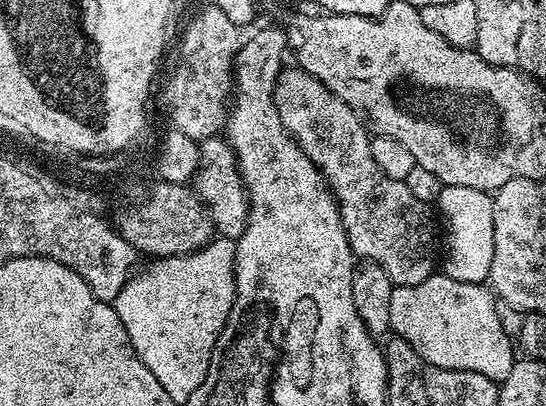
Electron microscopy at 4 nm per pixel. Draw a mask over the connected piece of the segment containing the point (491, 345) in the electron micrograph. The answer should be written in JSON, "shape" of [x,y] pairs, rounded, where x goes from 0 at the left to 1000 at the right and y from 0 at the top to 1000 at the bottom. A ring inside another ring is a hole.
{"shape":[[[799,667],[764,702],[727,702],[720,709],[714,727],[714,810],[723,828],[744,835],[744,845],[751,845],[751,855],[758,855],[758,865],[766,865],[766,874],[795,904],[872,914],[875,924],[890,924],[890,933],[914,943],[938,911],[941,840],[919,815],[918,788],[907,766],[910,739],[892,700],[839,697],[839,687],[824,687],[811,667]]]}

